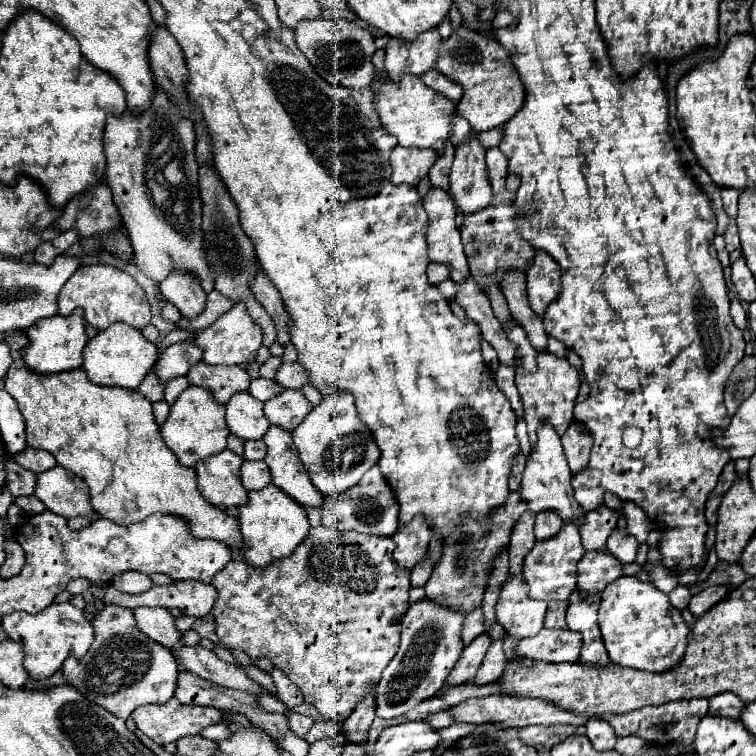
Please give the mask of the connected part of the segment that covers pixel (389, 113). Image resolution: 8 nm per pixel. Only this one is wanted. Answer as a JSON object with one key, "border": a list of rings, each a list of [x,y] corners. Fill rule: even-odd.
{"border":[[[375,71],[371,81],[373,91],[373,105],[379,113],[383,129],[397,137],[397,143],[401,147],[431,147],[437,153],[443,153],[443,143],[449,139],[451,133],[451,115],[455,113],[455,103],[451,103],[447,97],[437,93],[435,89],[429,89],[419,77],[403,75],[399,83],[393,83],[383,73]]]}

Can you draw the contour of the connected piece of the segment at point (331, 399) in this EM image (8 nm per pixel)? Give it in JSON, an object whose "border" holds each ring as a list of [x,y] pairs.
{"border":[[[333,393],[325,395],[323,401],[313,407],[313,411],[303,419],[303,423],[291,433],[303,461],[311,483],[325,495],[339,495],[349,487],[357,485],[367,469],[371,469],[381,453],[367,429],[357,415],[355,399],[351,393]]]}

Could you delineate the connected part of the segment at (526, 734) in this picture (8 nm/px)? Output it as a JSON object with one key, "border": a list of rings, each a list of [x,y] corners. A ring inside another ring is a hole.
{"border":[[[529,725],[527,729],[521,729],[519,735],[525,743],[529,745],[543,745],[549,737],[557,735],[557,737],[567,737],[573,733],[583,733],[585,727],[571,727],[571,725]]]}

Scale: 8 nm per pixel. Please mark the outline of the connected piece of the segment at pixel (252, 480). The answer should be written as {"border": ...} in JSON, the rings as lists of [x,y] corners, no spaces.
{"border":[[[243,461],[241,483],[247,491],[259,491],[271,483],[271,473],[265,461]]]}

